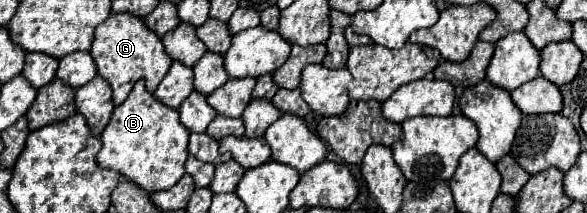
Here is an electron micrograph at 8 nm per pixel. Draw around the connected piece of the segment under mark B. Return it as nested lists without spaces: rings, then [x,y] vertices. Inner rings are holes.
[[[140,79],[128,99],[114,107],[112,119],[100,135],[104,145],[96,161],[100,167],[120,171],[126,179],[134,181],[150,193],[170,189],[186,173],[184,163],[188,159],[188,137],[190,131],[182,127],[178,111],[154,99],[154,93],[146,91],[146,85]]]

